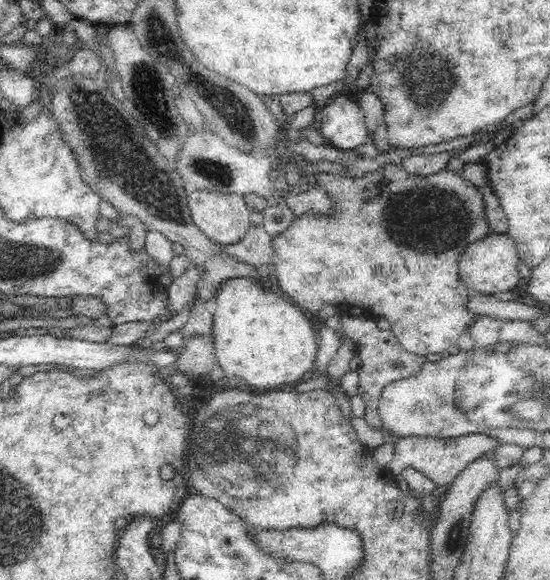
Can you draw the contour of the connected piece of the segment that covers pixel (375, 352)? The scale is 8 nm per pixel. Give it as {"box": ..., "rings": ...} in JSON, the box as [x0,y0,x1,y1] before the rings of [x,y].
{"box":[341,314,433,436],"rings":[[[343,314],[341,320],[344,335],[356,343],[356,354],[361,360],[360,367],[356,371],[360,379],[358,394],[364,399],[366,405],[363,414],[364,420],[372,428],[380,429],[382,434],[386,436],[386,427],[384,427],[384,423],[380,419],[380,413],[378,413],[378,404],[382,389],[388,383],[399,381],[412,376],[412,374],[416,374],[422,368],[424,362],[433,358],[408,353],[398,343],[398,338],[392,332],[378,328],[375,324],[375,318],[366,318],[364,316],[353,317]]]}

